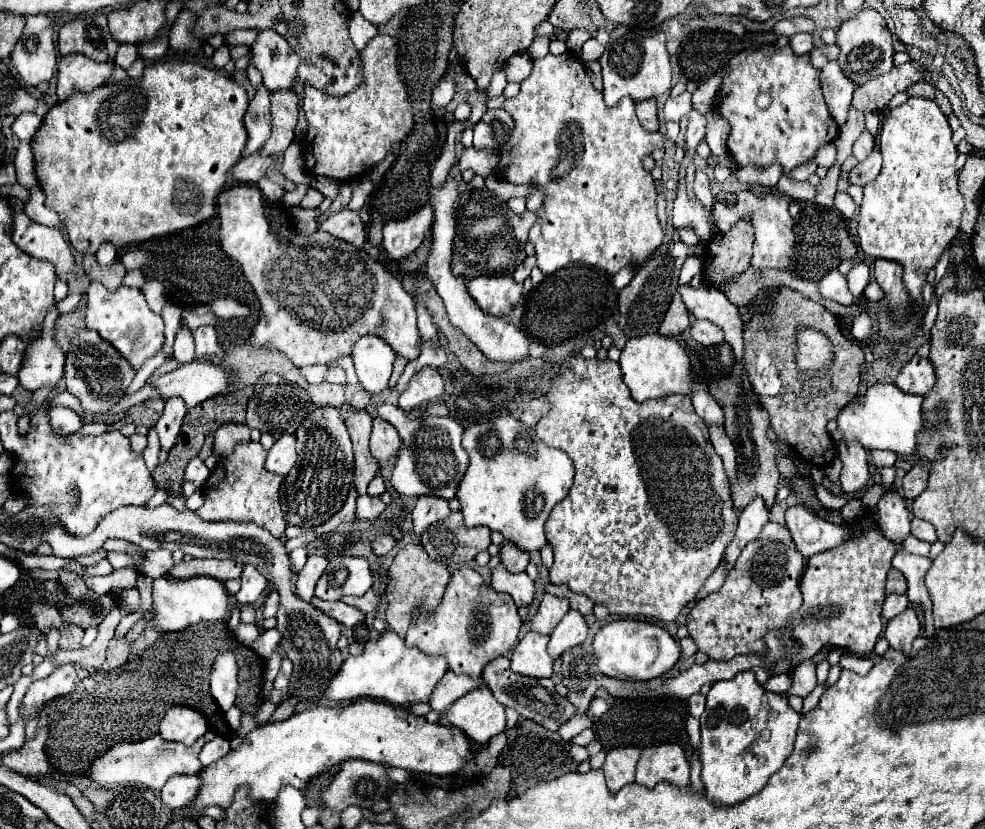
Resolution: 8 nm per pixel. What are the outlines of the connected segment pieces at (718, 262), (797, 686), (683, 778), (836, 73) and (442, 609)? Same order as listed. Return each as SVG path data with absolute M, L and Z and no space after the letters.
M743 221L737 223L731 233L717 233L709 243L707 251L711 253L711 263L705 265L707 281L719 289L719 283L725 277L743 273L749 267L753 251L753 227Z
M807 661L803 665L797 665L791 673L793 673L793 685L791 685L789 693L799 695L799 697L807 697L815 689L815 685L817 685L815 665L811 661Z
M661 743L647 747L637 763L635 783L655 787L659 781L671 781L677 787L689 783L689 761L677 743Z
M837 63L824 65L820 80L827 109L833 121L841 127L847 121L847 111L851 107L851 95L853 95L855 83L843 75Z
M459 567L453 571L437 609L429 613L415 611L413 619L405 645L417 647L425 655L445 657L455 675L469 675L475 681L481 679L483 667L489 661L513 649L521 629L521 617L511 595L493 591L473 567Z

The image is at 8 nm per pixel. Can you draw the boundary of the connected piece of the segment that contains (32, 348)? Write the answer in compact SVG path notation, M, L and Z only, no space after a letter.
M53 305L47 311L45 323L43 323L43 337L33 341L27 347L25 363L23 363L23 367L19 369L19 375L17 375L21 387L27 389L27 391L37 391L43 385L57 387L59 379L63 377L65 353L61 351L61 347L51 337L51 331L53 331L57 317L59 317L59 311Z

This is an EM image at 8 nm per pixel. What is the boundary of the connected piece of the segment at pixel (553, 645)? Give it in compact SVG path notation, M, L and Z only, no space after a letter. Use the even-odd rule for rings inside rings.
M569 611L561 625L555 627L555 631L551 633L551 641L549 641L549 651L551 651L551 657L557 659L561 657L561 653L569 647L575 647L575 645L581 645L585 639L587 639L587 633L589 633L589 627L585 623L585 617L579 613L579 611Z

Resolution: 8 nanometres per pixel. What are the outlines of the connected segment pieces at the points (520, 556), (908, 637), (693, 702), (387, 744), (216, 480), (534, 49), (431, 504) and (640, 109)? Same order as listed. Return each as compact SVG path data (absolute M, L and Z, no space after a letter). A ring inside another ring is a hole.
M505 543L501 547L501 563L507 567L507 571L521 573L529 563L529 553L515 547L515 543Z
M909 607L907 611L899 613L895 619L891 619L887 623L885 639L889 641L889 645L893 649L899 649L905 653L911 649L911 643L919 635L919 631L921 631L921 623L919 623L917 611L913 607Z
M701 693L691 695L689 697L689 711L691 711L691 715L693 717L701 717L703 709L705 709L705 695L701 695Z
M357 699L345 709L317 705L295 713L285 721L253 729L237 749L205 767L201 771L203 787L187 809L201 809L207 805L229 807L241 785L251 787L253 799L275 801L281 787L291 785L303 789L311 777L325 773L347 759L365 759L415 773L451 775L467 763L469 753L471 743L463 731L429 723L425 717L415 717L405 707L387 701Z
M257 441L237 443L233 453L221 457L217 467L207 477L203 491L205 503L199 509L199 517L207 521L223 521L223 519L251 519L265 527L273 537L281 537L285 533L285 517L281 505L281 483L283 477L277 473L265 471L267 451Z
M537 37L535 43L531 43L529 51L527 51L533 59L537 57L545 57L549 53L549 37Z
M419 497L413 509L413 527L421 535L431 523L445 519L449 515L449 505L441 497Z
M655 99L639 101L635 107L637 107L637 117L639 117L641 125L643 125L647 131L657 131L657 129L659 129L659 119L657 119Z

